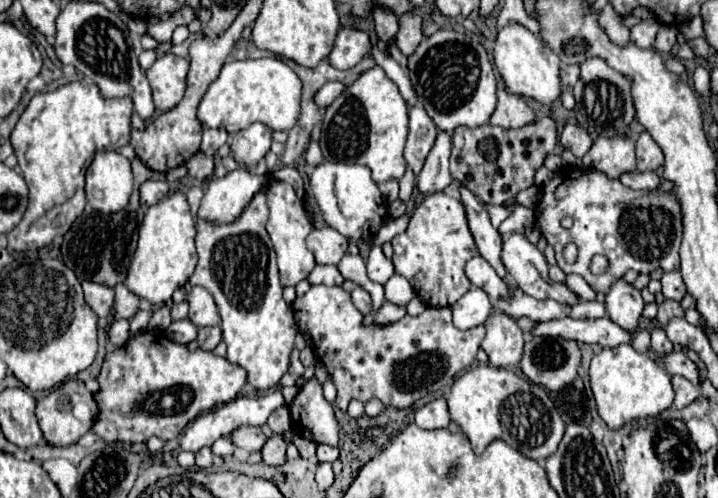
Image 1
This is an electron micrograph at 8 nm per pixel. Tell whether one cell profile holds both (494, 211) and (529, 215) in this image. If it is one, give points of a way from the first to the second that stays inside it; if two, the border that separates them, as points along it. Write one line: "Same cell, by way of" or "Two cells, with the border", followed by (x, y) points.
Two cells, with the border (497, 229), (501, 225), (501, 222), (504, 222), (507, 219), (507, 216), (509, 216), (509, 214), (513, 212), (515, 206)

